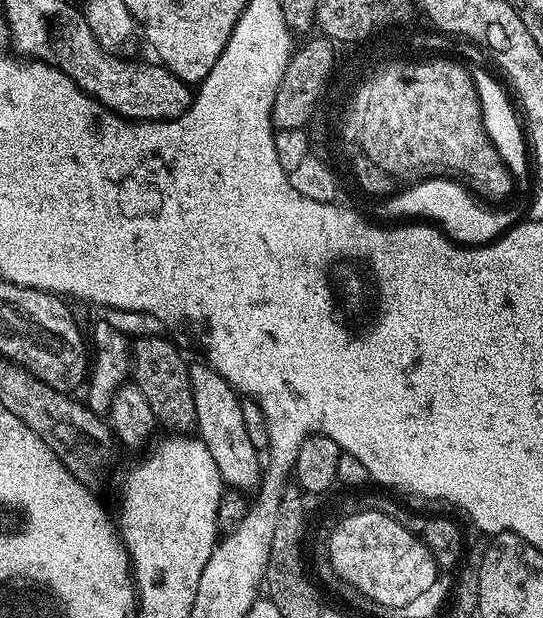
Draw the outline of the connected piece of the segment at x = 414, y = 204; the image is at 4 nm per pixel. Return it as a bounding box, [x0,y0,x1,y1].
[387,178,517,246]

